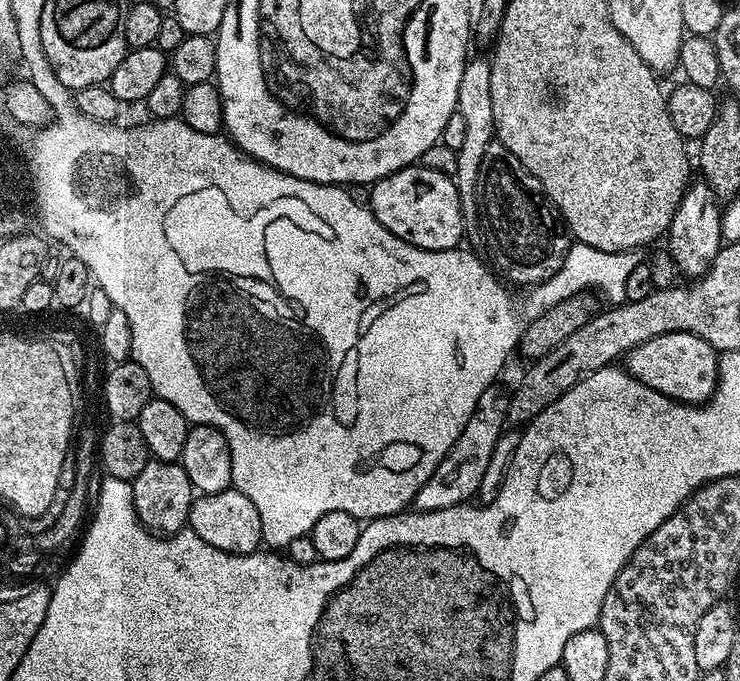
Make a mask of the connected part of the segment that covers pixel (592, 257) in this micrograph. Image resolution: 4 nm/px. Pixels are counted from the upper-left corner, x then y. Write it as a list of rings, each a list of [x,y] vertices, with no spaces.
[[[579,242],[573,243],[569,247],[566,258],[562,262],[559,270],[549,278],[535,285],[536,308],[543,310],[562,302],[566,298],[576,296],[579,292],[595,290],[601,297],[612,300],[613,305],[625,303],[624,291],[626,290],[626,278],[630,278],[630,273],[634,271],[634,266],[642,263],[642,256],[639,251],[630,252],[607,252],[598,250],[594,246],[586,246]]]

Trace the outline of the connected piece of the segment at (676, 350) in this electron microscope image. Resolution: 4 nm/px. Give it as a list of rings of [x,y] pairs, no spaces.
[[[667,332],[650,338],[627,353],[626,360],[626,371],[635,380],[682,404],[702,405],[711,399],[717,388],[718,353],[702,338],[689,332]]]

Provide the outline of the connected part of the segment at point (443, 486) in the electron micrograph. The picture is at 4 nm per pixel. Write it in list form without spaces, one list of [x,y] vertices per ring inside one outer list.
[[[499,383],[490,385],[482,390],[482,398],[478,398],[478,406],[474,406],[474,414],[470,414],[470,422],[462,426],[462,434],[458,434],[458,442],[450,446],[446,458],[438,462],[434,474],[418,490],[414,501],[417,512],[433,512],[434,510],[446,510],[459,504],[469,503],[477,495],[479,482],[486,473],[486,466],[490,463],[494,454],[495,443],[506,431],[508,424],[508,398],[509,389],[500,388]]]

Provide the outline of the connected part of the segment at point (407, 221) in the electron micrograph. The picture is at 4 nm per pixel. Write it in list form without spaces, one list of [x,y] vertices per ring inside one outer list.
[[[419,166],[401,168],[383,176],[371,185],[372,213],[398,238],[418,246],[422,250],[441,252],[455,248],[465,235],[464,219],[458,202],[456,181],[451,176],[443,176],[435,170],[426,170]]]

